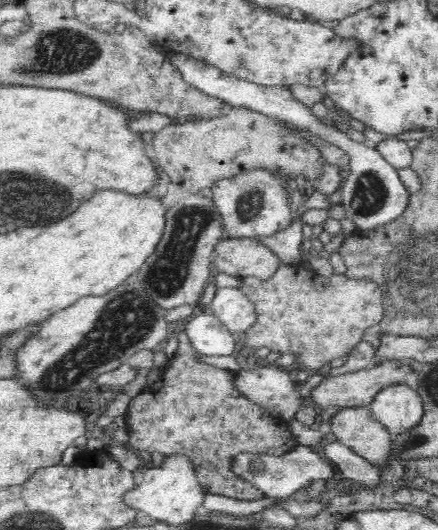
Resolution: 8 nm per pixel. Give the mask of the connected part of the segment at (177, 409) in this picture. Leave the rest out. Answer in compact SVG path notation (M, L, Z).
M183 327L177 330L178 348L174 356L168 360L160 372L159 378L148 388L145 388L131 398L127 409L129 436L128 444L138 452L148 450L160 452L163 455L184 453L195 464L198 480L209 494L218 494L235 500L262 500L262 493L250 481L233 472L233 464L240 453L266 454L272 457L282 457L297 447L298 441L292 435L289 422L275 417L270 409L259 405L246 397L237 387L234 371L216 368L202 360L200 353L192 346L188 333Z

